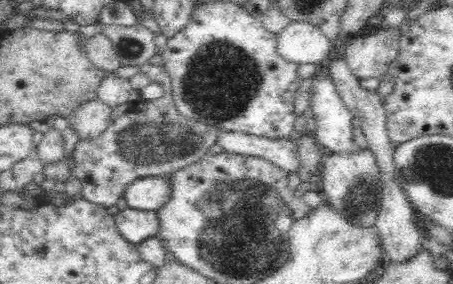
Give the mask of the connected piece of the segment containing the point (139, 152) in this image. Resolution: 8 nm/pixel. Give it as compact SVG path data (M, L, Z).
M165 79L162 97L154 100L135 98L135 104L93 141L76 145L74 176L81 180L81 197L100 209L117 204L127 186L142 177L167 176L193 161L199 161L215 145L218 129L189 120L174 104L172 83Z

